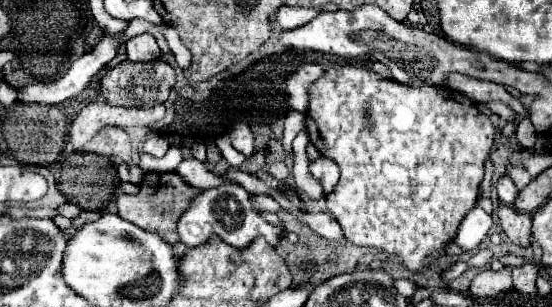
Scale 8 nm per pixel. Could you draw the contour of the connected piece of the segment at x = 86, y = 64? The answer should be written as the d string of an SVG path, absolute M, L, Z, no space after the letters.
M105 34L105 38L95 46L93 52L87 52L73 60L71 68L61 80L21 88L19 100L37 104L61 104L75 98L83 88L87 88L91 78L115 58L117 36L119 34Z

